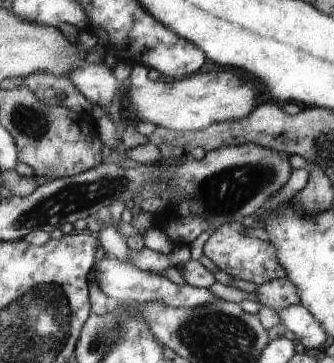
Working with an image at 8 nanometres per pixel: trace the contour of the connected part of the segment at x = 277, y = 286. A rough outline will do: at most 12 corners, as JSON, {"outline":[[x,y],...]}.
{"outline":[[288,277],[268,281],[255,294],[260,306],[283,309],[301,304]]}

